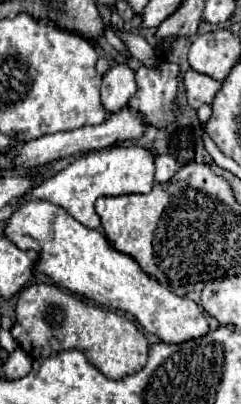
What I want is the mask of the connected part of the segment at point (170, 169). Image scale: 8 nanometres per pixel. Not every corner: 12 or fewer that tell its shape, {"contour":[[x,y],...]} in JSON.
{"contour":[[172,156],[156,158],[156,182],[168,182],[178,170]]}

